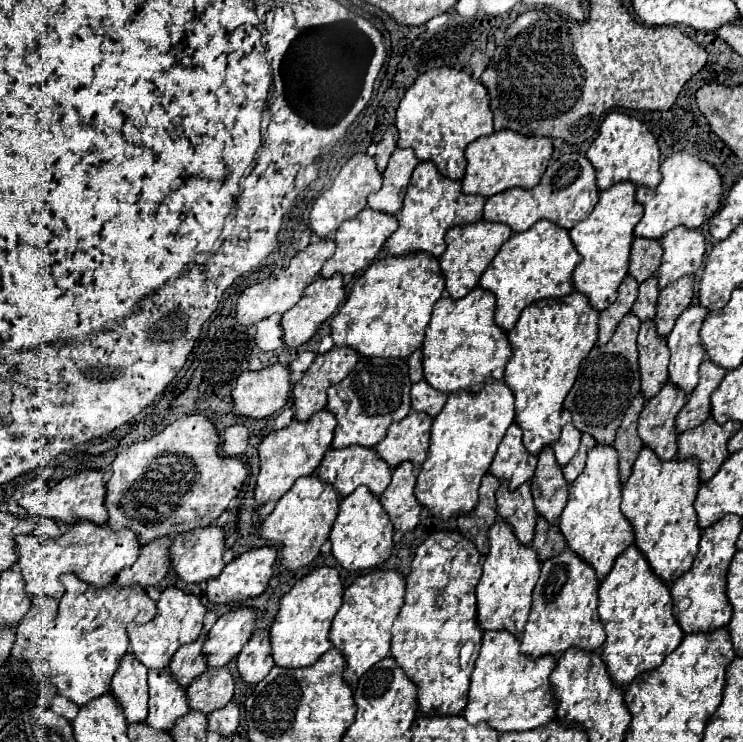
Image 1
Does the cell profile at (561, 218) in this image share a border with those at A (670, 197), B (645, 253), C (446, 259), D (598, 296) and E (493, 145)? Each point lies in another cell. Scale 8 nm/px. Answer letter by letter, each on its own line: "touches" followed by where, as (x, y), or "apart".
A: apart
B: apart
C: touches (499, 222)
D: touches (595, 204)
E: touches (523, 187)

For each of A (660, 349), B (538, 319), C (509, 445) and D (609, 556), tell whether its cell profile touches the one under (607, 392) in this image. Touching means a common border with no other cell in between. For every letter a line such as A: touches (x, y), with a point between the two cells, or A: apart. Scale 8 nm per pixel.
A: touches (638, 356)
B: touches (577, 374)
C: apart
D: touches (604, 443)

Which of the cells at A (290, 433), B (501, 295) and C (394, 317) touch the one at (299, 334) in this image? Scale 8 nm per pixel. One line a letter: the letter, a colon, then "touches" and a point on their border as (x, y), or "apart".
A: apart
B: apart
C: touches (336, 311)

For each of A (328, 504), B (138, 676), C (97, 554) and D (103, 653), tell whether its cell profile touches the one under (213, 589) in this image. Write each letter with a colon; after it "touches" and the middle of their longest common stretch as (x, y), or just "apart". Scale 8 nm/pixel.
A: touches (278, 553)
B: apart
C: apart
D: apart

